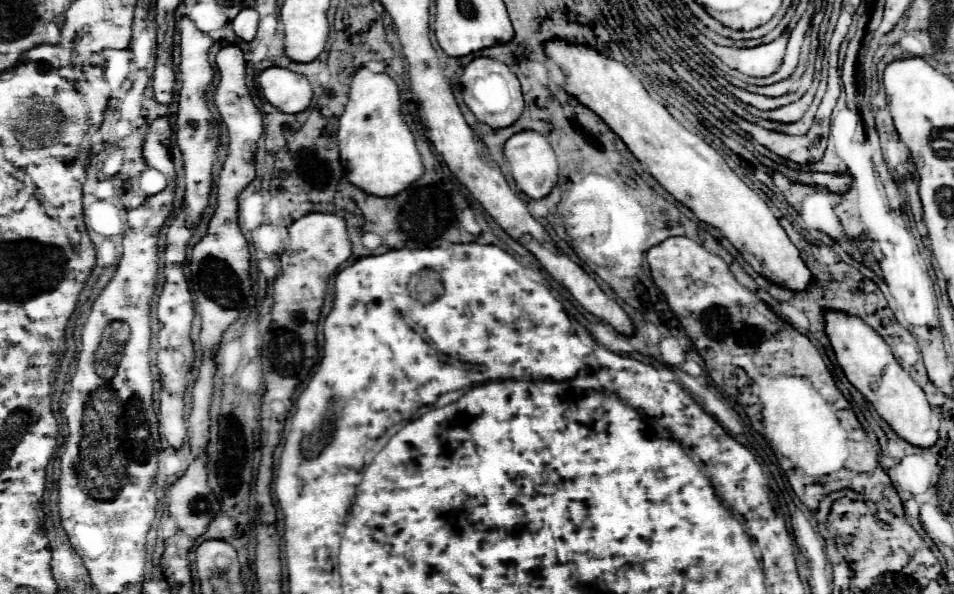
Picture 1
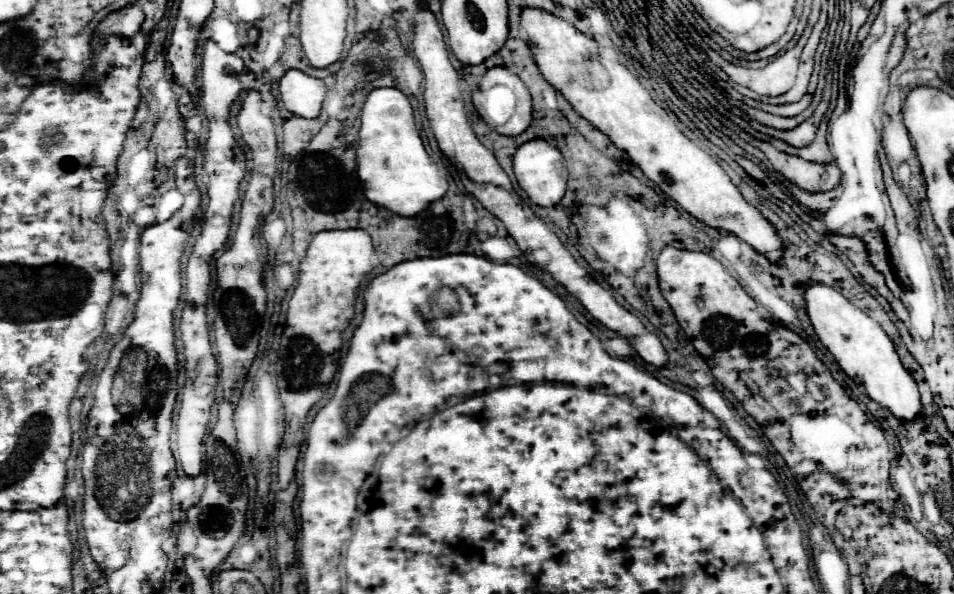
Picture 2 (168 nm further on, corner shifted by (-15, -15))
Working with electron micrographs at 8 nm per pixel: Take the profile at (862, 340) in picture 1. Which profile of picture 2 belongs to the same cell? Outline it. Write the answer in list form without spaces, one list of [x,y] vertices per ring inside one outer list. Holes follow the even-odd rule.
[[[811,284],[805,292],[805,302],[807,314],[813,322],[819,340],[829,348],[843,372],[853,378],[855,384],[867,390],[869,398],[879,402],[883,408],[891,410],[891,414],[899,420],[911,422],[923,416],[923,402],[917,382],[903,368],[891,338],[883,332],[877,322],[873,322],[865,312],[853,306],[835,288],[829,288],[825,284]]]

